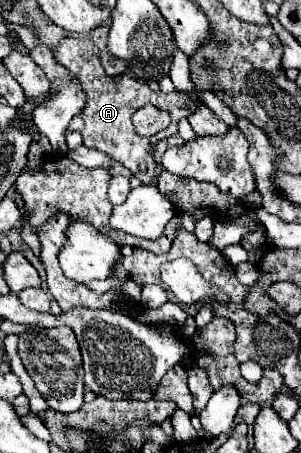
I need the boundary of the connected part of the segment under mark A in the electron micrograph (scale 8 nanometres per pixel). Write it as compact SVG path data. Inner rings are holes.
M65 37L61 39L61 43L55 49L55 61L59 65L63 65L65 69L69 69L79 81L81 87L87 95L87 105L81 113L81 119L85 121L85 129L83 129L83 143L87 147L95 147L107 155L113 155L115 161L123 163L127 169L131 169L135 175L139 175L139 163L149 163L149 173L145 173L145 179L151 179L155 163L149 161L149 153L147 147L157 143L163 137L175 135L177 133L177 123L183 117L189 117L197 105L197 101L187 99L181 93L155 93L151 91L145 83L139 83L135 79L131 79L129 75L121 75L121 77L109 77L101 63L99 63L99 55L97 55L97 47L93 41L89 39L75 39L75 37ZM143 105L155 105L159 109L165 109L165 105L171 105L171 109L165 109L171 115L171 125L163 131L159 131L153 137L141 137L137 135L131 117L133 113L143 107Z

